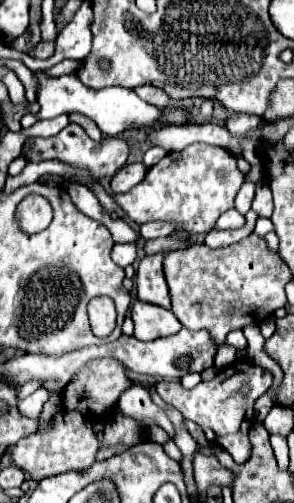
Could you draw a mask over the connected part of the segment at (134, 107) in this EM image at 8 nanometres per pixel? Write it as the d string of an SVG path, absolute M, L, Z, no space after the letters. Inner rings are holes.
M37 70L33 72L37 78L37 102L39 102L39 118L55 118L61 114L73 114L79 112L83 116L89 116L103 134L117 136L127 128L151 128L157 122L163 124L187 124L191 118L191 110L185 108L171 108L161 110L159 106L153 106L145 100L141 100L133 90L115 86L107 90L93 90L87 88L75 74L63 74L59 78L51 78L45 72Z

